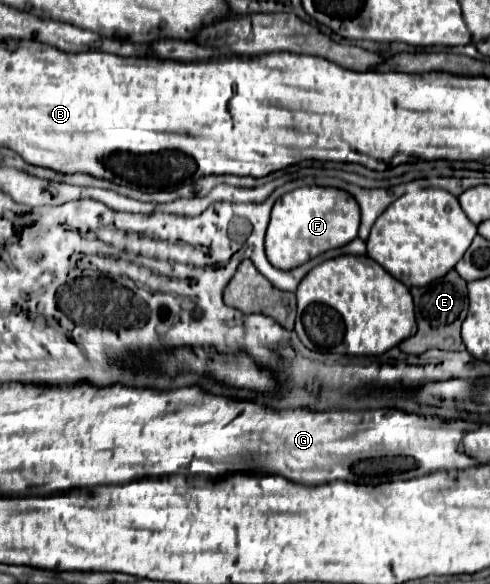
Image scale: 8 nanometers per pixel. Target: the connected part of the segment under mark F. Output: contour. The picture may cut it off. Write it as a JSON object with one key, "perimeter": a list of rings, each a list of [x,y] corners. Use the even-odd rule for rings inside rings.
{"perimeter":[[[302,186],[276,200],[266,232],[266,256],[272,266],[290,270],[330,248],[352,242],[358,226],[360,206],[352,194],[332,186]]]}

